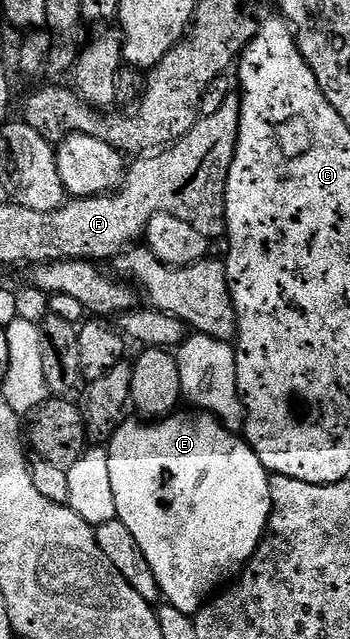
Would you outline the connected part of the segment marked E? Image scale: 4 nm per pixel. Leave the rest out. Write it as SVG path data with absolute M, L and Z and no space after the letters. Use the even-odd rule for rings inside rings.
M173 414L155 422L125 419L124 423L116 429L111 440L107 441L106 451L110 466L110 490L114 490L116 519L124 523L126 530L130 530L130 534L134 534L138 546L142 546L142 554L146 554L146 562L150 562L150 570L154 570L154 578L158 578L160 594L166 604L180 610L184 615L195 617L196 613L212 599L217 589L235 581L236 577L244 571L244 567L252 561L252 555L260 549L260 541L264 539L268 530L268 519L272 517L272 495L270 494L270 473L264 469L258 454L248 445L247 440L241 438L237 433L229 432L215 416L207 414L180 415Z

